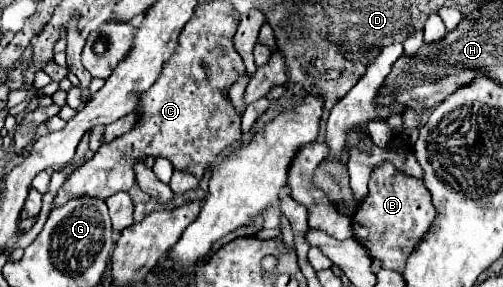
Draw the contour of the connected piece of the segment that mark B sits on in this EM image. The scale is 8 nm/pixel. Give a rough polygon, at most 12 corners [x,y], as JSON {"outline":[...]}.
{"outline":[[384,161],[352,215],[354,239],[402,271],[436,207]]}

